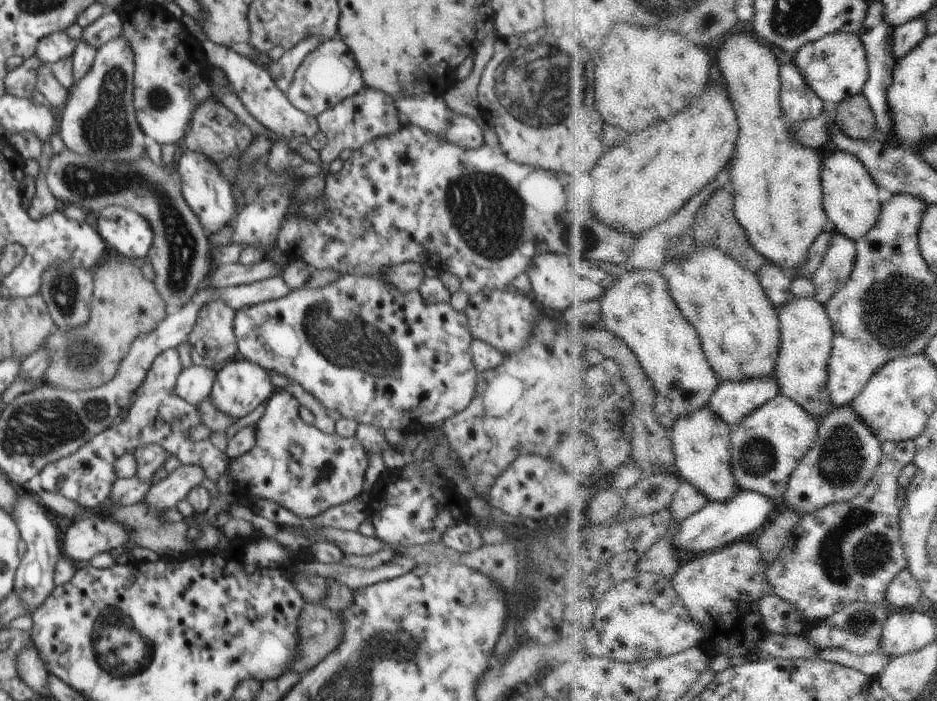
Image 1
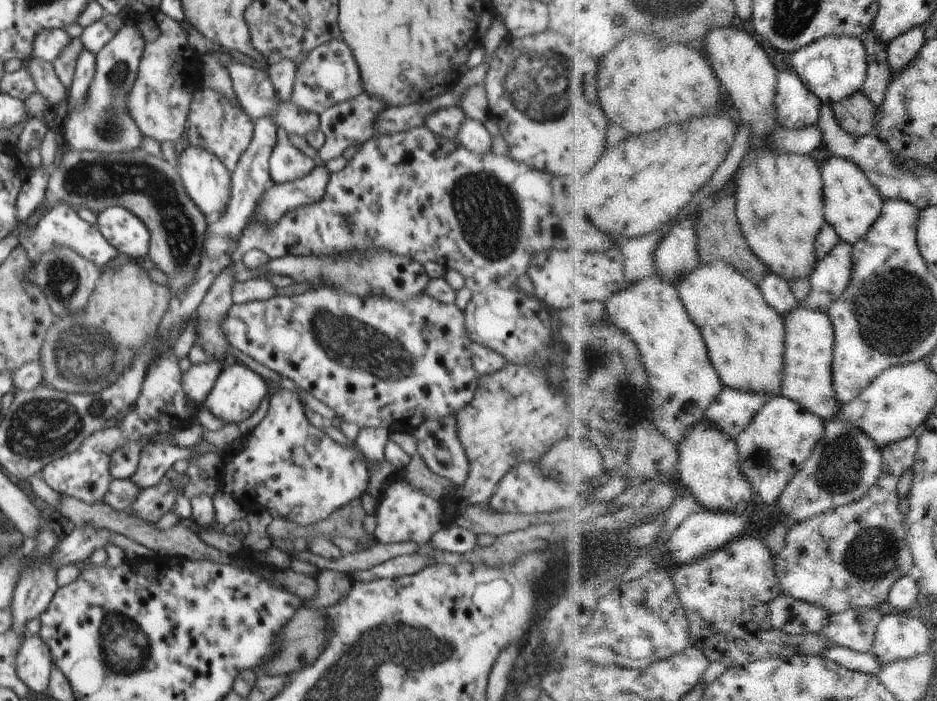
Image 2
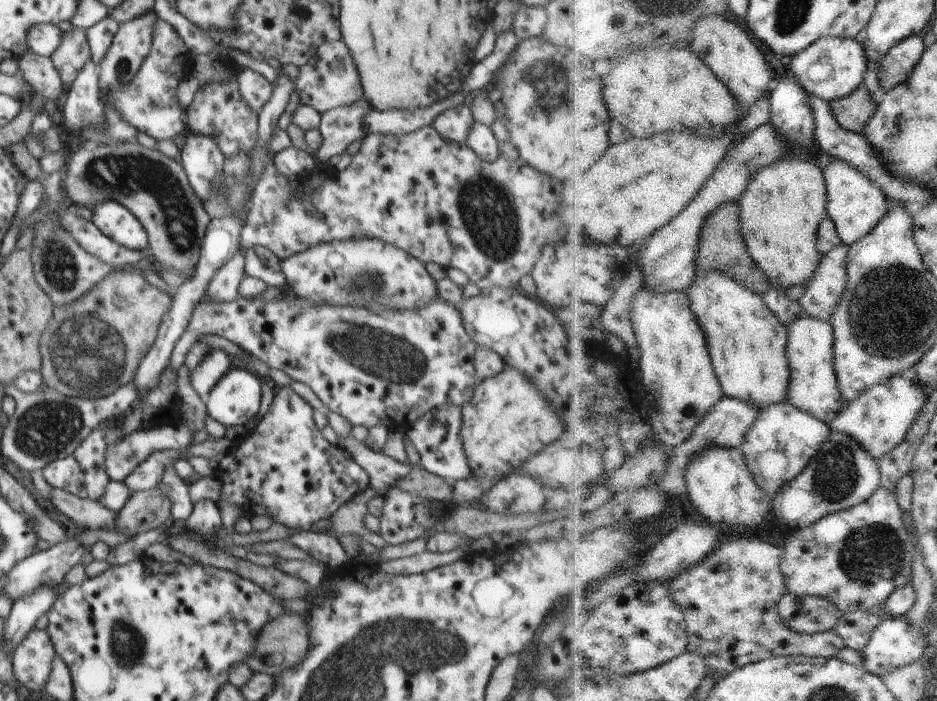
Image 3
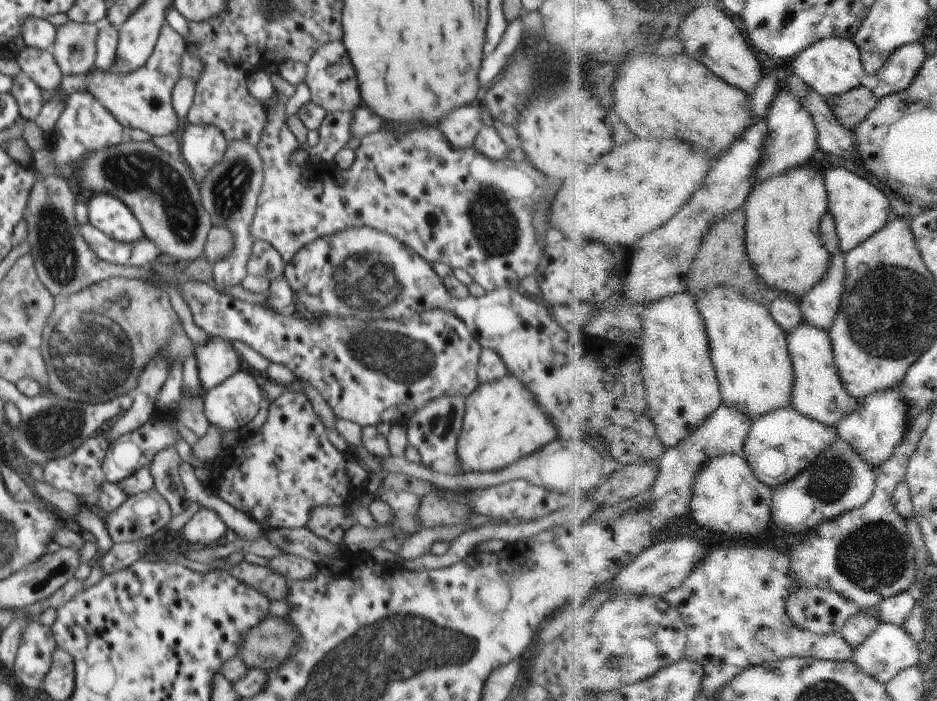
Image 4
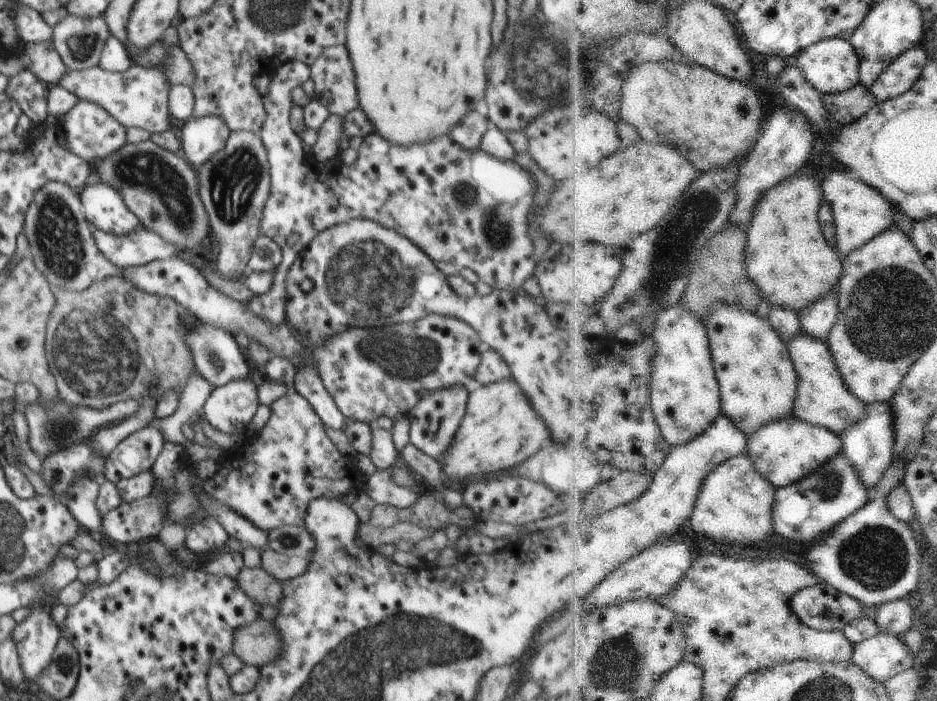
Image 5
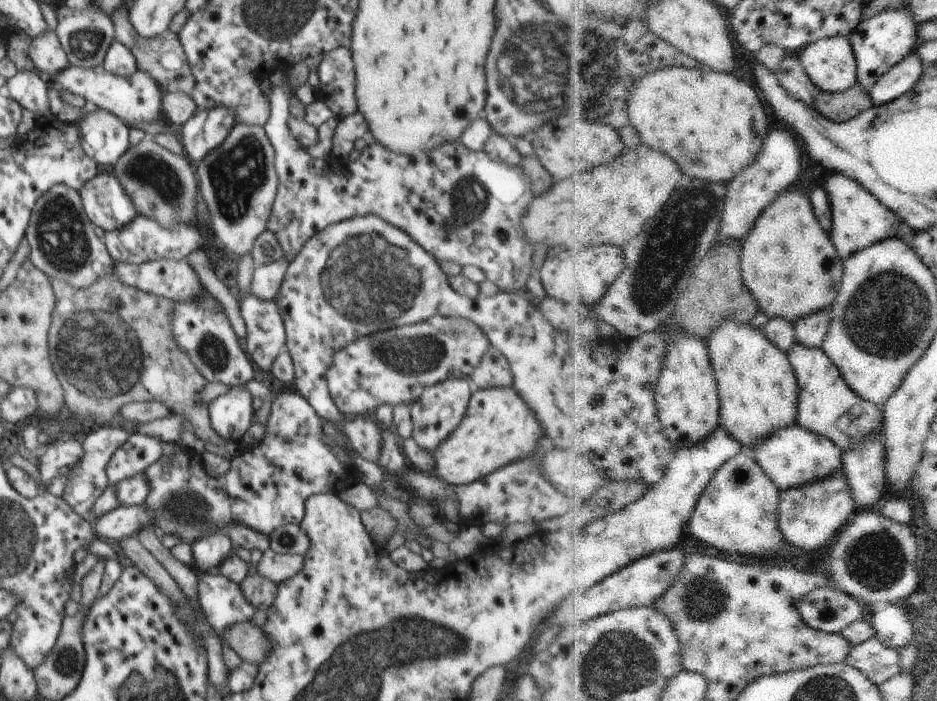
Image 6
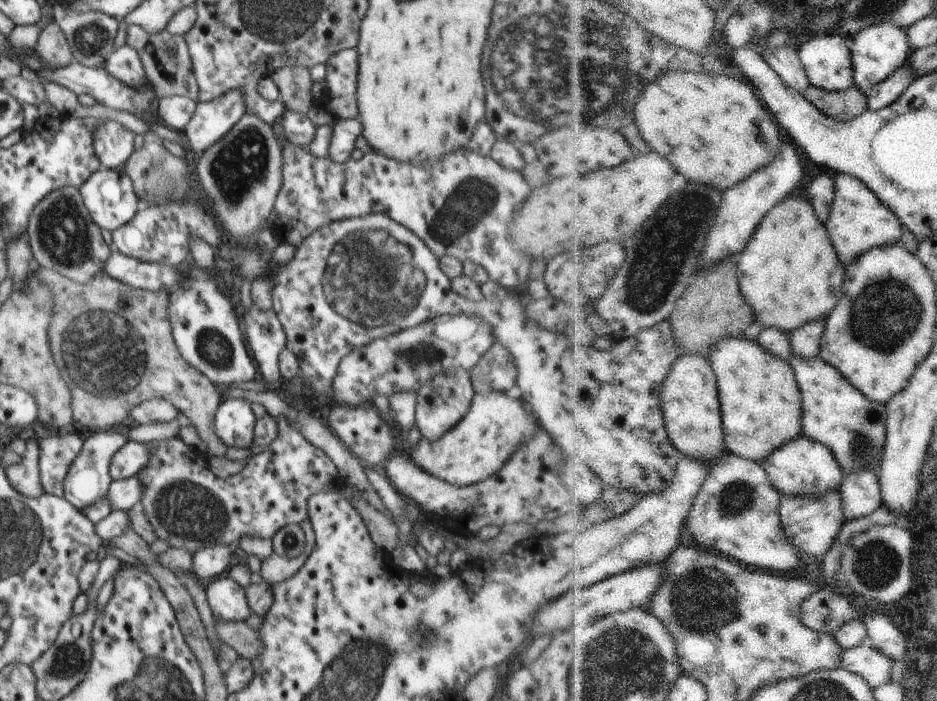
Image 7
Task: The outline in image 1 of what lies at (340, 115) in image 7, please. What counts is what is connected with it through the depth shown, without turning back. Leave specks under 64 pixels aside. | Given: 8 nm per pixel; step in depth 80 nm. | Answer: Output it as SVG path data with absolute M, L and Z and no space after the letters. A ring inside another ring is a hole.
M338 36L334 39L326 39L308 54L295 70L292 84L285 95L297 111L317 117L326 109L360 92L364 87L365 82L354 53Z

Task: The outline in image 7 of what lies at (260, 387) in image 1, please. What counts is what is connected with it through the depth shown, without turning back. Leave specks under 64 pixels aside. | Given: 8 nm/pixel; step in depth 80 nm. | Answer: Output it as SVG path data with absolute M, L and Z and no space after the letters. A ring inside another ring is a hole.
M223 398L214 414L216 435L226 447L249 449L256 416L248 400Z

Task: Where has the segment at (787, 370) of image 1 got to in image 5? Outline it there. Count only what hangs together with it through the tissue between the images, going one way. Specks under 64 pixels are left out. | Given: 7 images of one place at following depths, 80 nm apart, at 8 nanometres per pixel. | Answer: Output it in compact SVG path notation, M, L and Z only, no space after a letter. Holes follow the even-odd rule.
M803 330L789 342L789 348L801 380L795 409L796 417L801 417L802 420L816 426L830 428L840 437L854 424L866 420L868 405L850 390L838 367L833 349L830 348L829 340L820 340L818 336L810 336L810 332Z

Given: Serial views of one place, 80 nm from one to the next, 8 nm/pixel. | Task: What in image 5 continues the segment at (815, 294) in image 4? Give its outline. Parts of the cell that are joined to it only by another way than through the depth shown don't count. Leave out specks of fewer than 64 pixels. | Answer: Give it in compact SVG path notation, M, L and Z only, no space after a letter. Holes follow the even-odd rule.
M840 288L832 290L812 306L804 308L802 313L803 330L810 332L810 336L818 336L820 340L829 340L830 332L839 318Z

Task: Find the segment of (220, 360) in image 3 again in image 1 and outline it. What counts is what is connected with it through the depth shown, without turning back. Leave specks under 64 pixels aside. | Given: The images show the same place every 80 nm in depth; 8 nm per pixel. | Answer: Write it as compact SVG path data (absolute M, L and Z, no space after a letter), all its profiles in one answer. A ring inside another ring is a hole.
M202 365L184 366L176 379L175 393L187 403L198 407L209 398L217 369Z

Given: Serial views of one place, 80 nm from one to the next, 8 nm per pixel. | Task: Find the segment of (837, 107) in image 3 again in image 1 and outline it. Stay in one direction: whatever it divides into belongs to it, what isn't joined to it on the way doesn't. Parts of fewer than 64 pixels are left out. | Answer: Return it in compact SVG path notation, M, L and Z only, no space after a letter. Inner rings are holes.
M863 92L839 104L840 128L856 140L879 136L877 114Z

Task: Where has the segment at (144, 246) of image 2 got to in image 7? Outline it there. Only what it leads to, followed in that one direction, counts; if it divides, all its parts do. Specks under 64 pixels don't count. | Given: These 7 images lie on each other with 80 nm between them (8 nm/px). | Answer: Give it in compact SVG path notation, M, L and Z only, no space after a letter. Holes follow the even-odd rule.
M100 168L78 190L91 220L101 229L117 230L124 226L124 224L130 223L130 220L133 220L134 216L138 213L140 200L134 194L132 180L126 174L120 173L116 169Z

